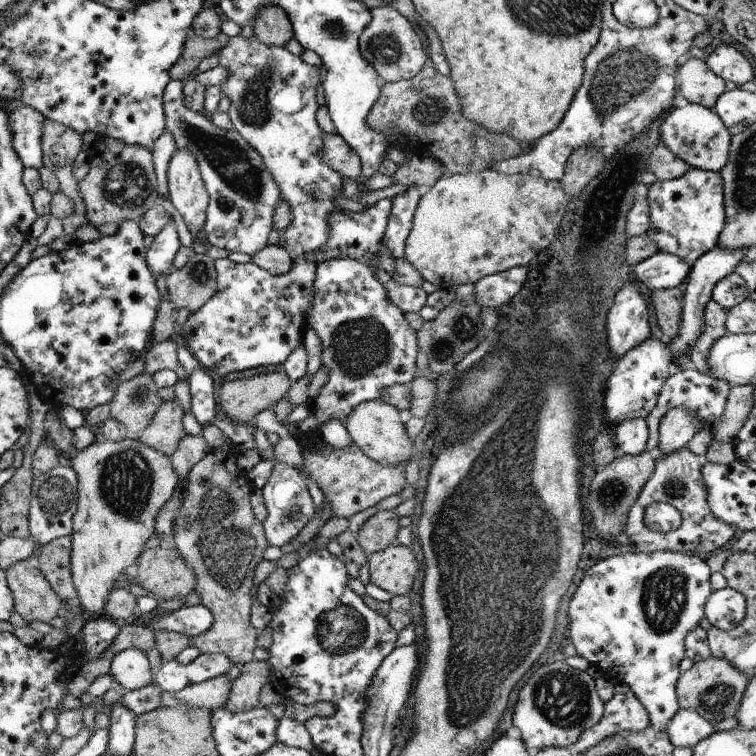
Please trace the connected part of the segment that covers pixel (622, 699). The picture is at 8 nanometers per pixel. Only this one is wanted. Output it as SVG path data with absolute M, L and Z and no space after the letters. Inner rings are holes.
M632 689L626 694L615 693L609 702L604 703L602 720L596 726L582 732L578 742L574 742L574 745L567 749L570 754L578 755L596 746L598 742L610 738L610 734L616 734L618 730L642 730L649 722L646 708Z

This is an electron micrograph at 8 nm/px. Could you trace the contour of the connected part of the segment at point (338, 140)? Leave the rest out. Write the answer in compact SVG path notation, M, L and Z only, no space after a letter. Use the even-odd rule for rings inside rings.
M325 134L322 160L344 178L358 178L361 174L361 160L340 134Z

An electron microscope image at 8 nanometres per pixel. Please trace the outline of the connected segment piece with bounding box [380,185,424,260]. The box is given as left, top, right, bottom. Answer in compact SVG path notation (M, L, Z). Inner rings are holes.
M411 185L410 190L392 198L392 210L380 247L385 246L393 260L404 259L406 238L412 229L412 220L423 191L423 188Z

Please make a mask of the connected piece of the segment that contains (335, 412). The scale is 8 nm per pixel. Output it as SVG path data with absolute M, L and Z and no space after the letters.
M376 252L374 258L370 258L370 262L366 262L366 260L360 262L360 260L354 260L354 258L332 258L325 262L320 262L316 268L314 294L312 294L314 296L314 302L310 304L312 308L308 310L306 322L307 326L312 328L320 336L320 342L322 342L322 368L325 368L328 373L328 381L322 386L318 396L313 398L312 415L316 417L319 426L324 424L326 420L330 420L330 418L338 418L340 422L344 422L356 406L360 406L364 402L381 399L384 390L388 386L394 386L394 384L411 384L416 378L415 376L418 372L416 361L419 349L417 344L417 331L411 328L410 323L404 316L404 312L398 306L394 306L394 302L390 302L388 292L386 292L386 286L382 286L380 278L378 278L378 270L382 270L381 262L379 252Z

